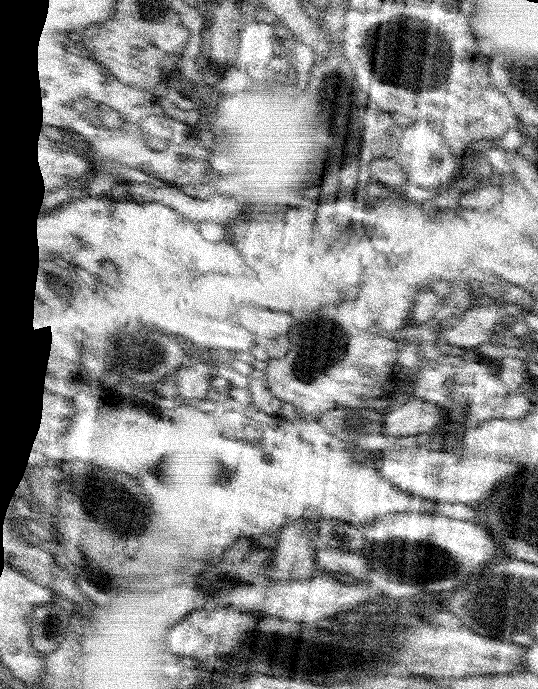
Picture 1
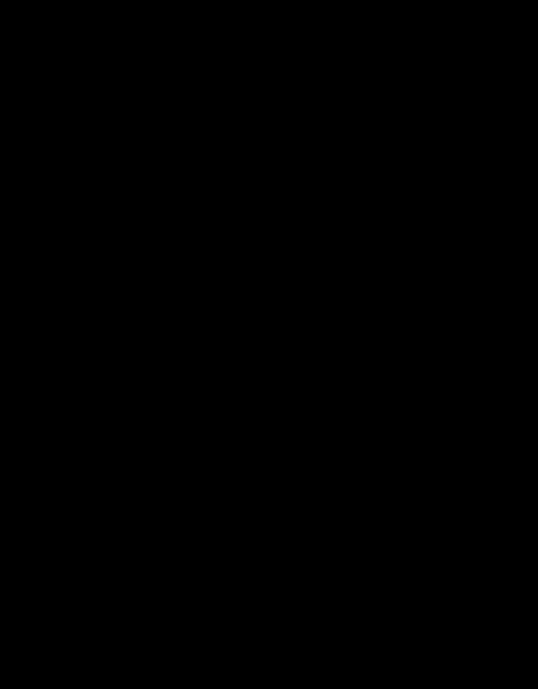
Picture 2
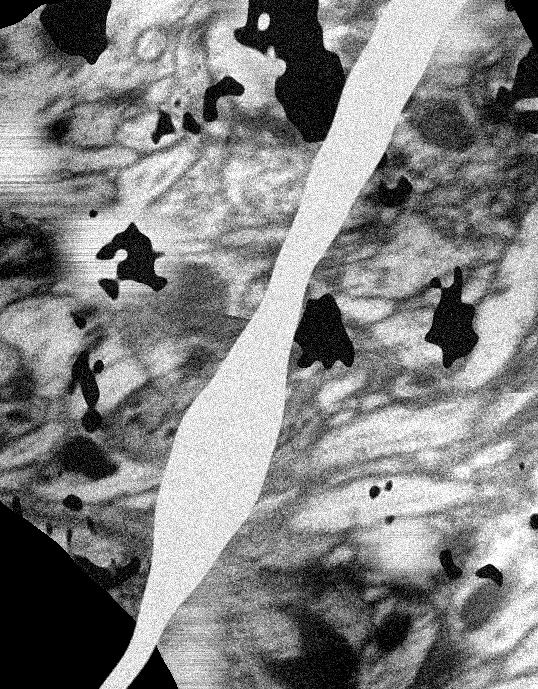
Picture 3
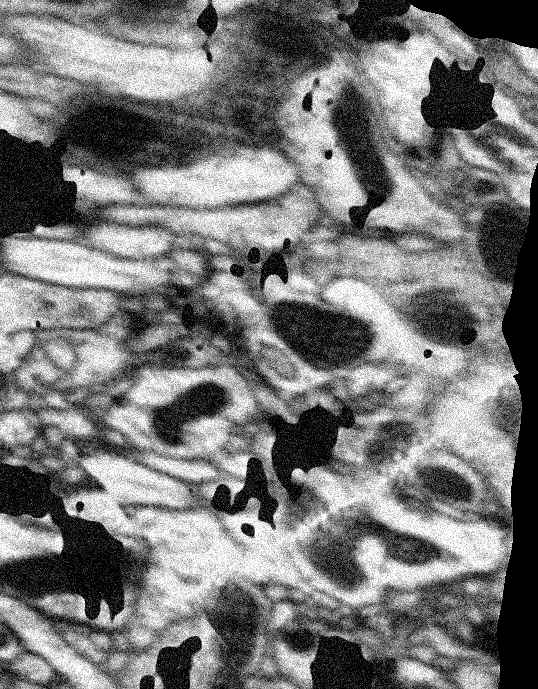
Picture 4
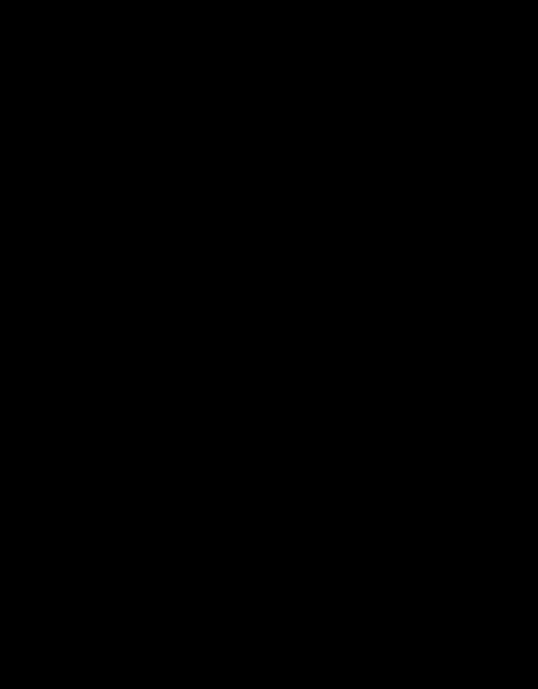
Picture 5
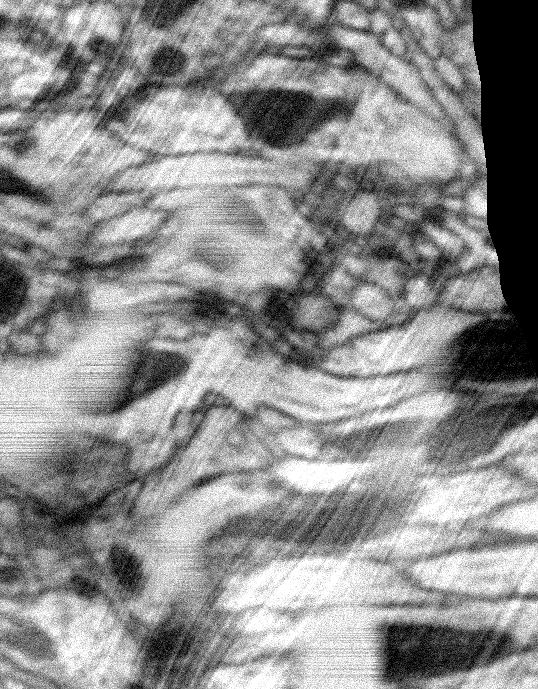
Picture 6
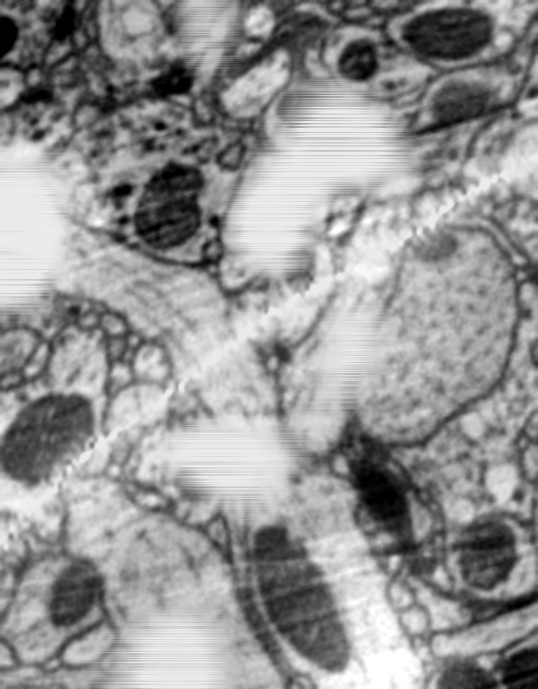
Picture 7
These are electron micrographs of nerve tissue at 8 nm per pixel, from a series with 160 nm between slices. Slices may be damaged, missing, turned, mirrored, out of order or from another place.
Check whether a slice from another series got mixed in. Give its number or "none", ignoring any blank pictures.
7

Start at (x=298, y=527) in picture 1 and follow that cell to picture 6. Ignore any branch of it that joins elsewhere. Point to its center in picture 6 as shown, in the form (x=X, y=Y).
(x=227, y=441)

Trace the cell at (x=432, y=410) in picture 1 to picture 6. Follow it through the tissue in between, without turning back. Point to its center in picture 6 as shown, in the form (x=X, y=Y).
(x=313, y=313)

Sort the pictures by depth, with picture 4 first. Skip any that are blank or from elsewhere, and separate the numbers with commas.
4, 6, 1, 3

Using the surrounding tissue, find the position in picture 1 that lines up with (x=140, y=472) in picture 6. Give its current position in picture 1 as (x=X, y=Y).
(x=187, y=562)

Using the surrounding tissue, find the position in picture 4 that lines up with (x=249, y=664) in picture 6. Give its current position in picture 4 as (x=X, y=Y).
(x=251, y=3)

